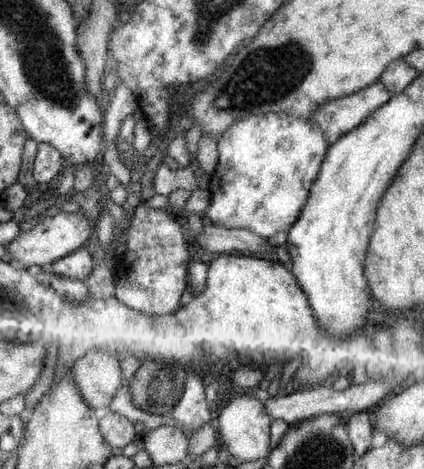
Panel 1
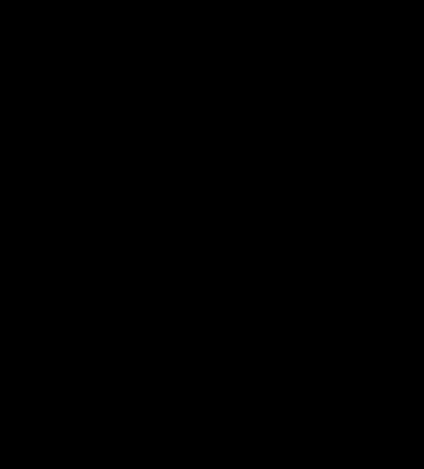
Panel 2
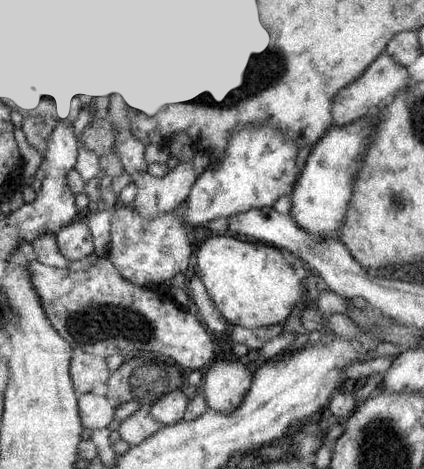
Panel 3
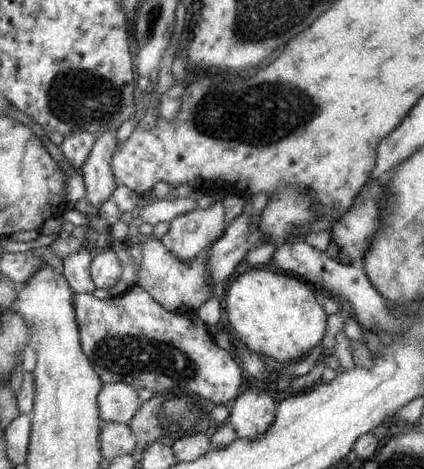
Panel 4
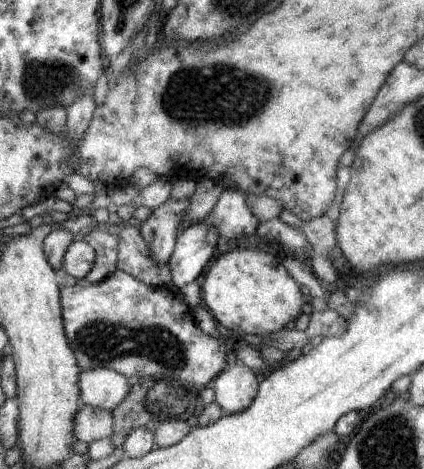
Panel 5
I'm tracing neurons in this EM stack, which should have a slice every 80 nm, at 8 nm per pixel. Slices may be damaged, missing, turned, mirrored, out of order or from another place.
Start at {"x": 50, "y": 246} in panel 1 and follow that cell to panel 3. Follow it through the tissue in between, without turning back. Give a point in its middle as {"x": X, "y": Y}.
{"x": 54, "y": 207}

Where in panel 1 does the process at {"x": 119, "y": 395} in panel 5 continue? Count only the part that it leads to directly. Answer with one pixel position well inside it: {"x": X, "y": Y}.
{"x": 98, "y": 378}

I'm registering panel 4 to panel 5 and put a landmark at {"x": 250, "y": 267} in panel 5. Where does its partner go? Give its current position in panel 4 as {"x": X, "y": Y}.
{"x": 272, "y": 287}

